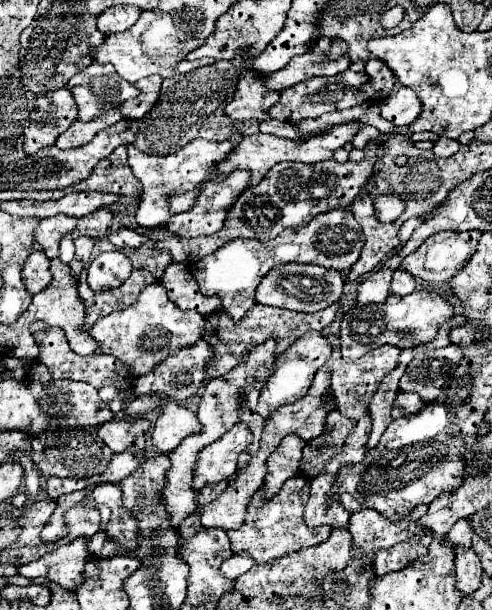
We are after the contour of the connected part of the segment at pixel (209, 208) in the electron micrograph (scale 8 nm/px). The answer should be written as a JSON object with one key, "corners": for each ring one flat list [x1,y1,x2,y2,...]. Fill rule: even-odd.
{"corners":[[234,133,226,141,206,141,196,139,188,143,184,149,172,153,172,155,146,155,138,149,128,149,128,165,132,167,134,175,142,181,144,193,140,197,140,207,136,211,136,223,146,229,164,227,172,235,178,237,198,237,198,235,214,235,222,229,224,219,228,215,228,209,238,199,238,195,250,185,250,171,248,169,236,169,228,173,226,177,218,173,218,163,224,161,232,149,240,143,244,135],[188,191,198,191,196,203,192,209,184,213,172,213,170,211,170,199,172,195,182,195]]}

